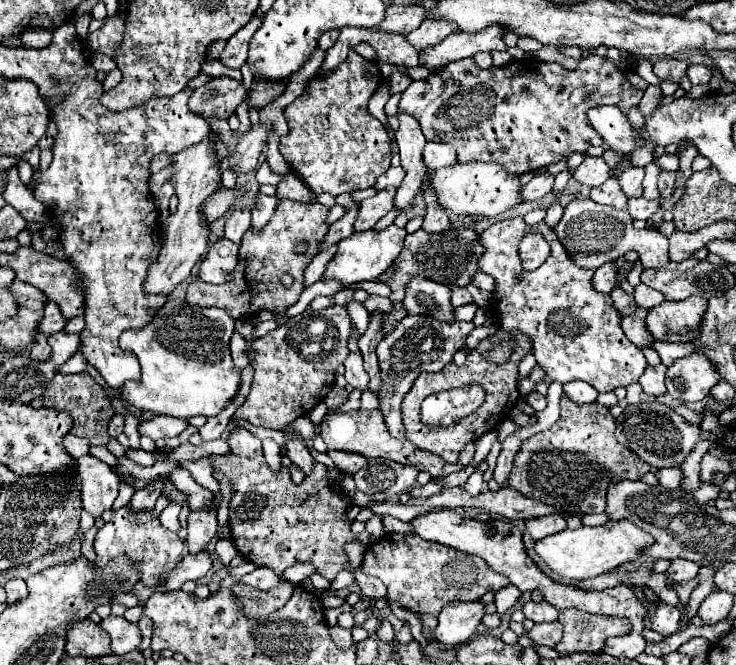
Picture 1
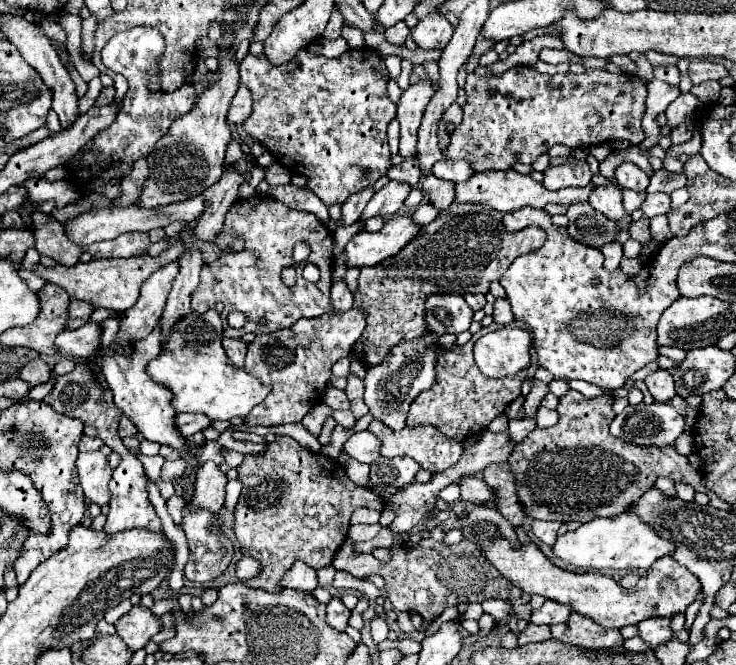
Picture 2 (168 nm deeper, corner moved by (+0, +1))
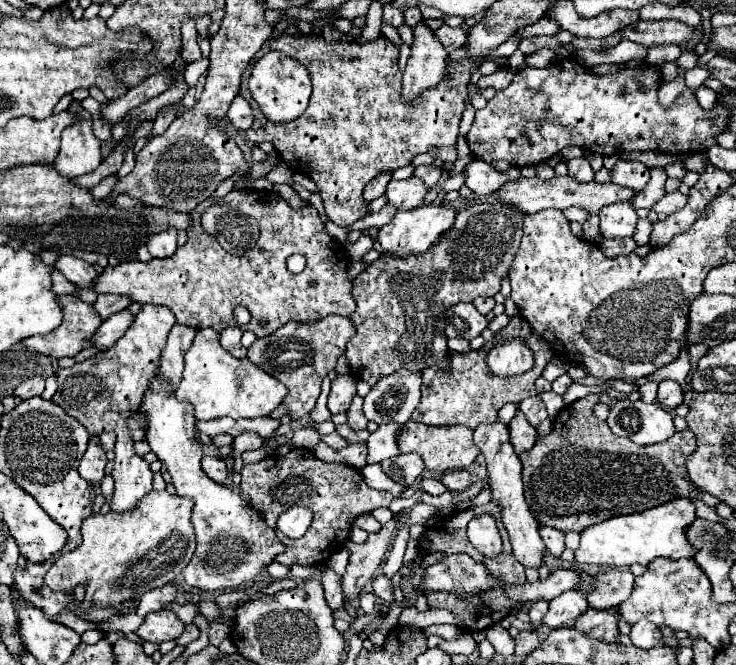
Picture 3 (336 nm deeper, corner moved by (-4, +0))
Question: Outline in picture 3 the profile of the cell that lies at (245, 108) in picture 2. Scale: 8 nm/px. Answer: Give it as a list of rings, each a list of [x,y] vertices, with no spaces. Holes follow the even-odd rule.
[[[238,95],[238,97],[232,101],[232,105],[230,105],[230,109],[228,109],[228,121],[230,121],[236,129],[242,129],[242,131],[246,131],[246,129],[252,127],[254,115],[252,115],[252,109],[250,109],[248,101],[246,101],[242,95]]]

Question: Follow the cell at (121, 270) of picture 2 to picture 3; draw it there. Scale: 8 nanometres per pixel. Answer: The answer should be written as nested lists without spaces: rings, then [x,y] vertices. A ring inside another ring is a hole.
[[[232,190],[223,197],[223,204],[256,218],[260,225],[258,243],[238,257],[226,253],[214,235],[202,229],[200,218],[212,204],[212,198],[208,198],[191,211],[188,241],[172,257],[150,259],[148,263],[128,261],[114,267],[108,265],[96,277],[92,289],[96,293],[128,295],[140,305],[166,305],[176,315],[176,323],[186,323],[196,329],[214,327],[220,333],[226,327],[240,327],[242,331],[254,331],[256,337],[268,337],[288,321],[318,321],[328,315],[348,317],[354,311],[352,281],[348,279],[350,257],[342,243],[326,233],[314,207],[294,211],[274,191]],[[292,253],[306,257],[306,269],[298,275],[286,269],[286,259]],[[238,305],[250,311],[250,323],[236,323],[234,309]],[[262,319],[268,321],[266,327],[260,325]]]

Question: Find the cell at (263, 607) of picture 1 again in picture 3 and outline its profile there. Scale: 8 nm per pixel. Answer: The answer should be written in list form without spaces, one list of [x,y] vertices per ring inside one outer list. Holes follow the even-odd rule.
[[[292,447],[284,457],[272,455],[254,465],[244,465],[240,491],[242,495],[246,495],[250,507],[260,513],[268,527],[274,527],[276,519],[292,505],[306,505],[314,513],[310,529],[304,537],[288,539],[286,535],[278,535],[286,551],[280,553],[276,561],[286,567],[294,563],[316,565],[328,561],[330,553],[340,551],[346,545],[350,527],[356,517],[378,507],[388,507],[394,499],[388,491],[376,491],[368,487],[364,479],[360,483],[358,469],[344,463],[326,463],[314,457],[312,451],[298,447]]]

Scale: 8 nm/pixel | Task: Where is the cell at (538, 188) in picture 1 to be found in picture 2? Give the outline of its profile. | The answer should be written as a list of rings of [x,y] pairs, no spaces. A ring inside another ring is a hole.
[[[570,158],[570,160],[564,160],[560,166],[548,168],[544,172],[542,184],[548,190],[560,190],[566,186],[588,186],[590,180],[592,180],[592,174],[588,164],[584,160]]]

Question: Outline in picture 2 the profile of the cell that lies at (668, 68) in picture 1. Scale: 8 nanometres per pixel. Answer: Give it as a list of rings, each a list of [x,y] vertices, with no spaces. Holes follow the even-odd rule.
[[[646,52],[646,58],[652,66],[674,66],[678,64],[678,58],[672,54],[658,54],[658,52]]]

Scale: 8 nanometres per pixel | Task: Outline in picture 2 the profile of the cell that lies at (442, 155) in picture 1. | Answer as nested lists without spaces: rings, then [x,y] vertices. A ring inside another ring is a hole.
[[[442,160],[442,162],[436,162],[432,166],[434,170],[434,176],[436,178],[442,178],[442,180],[448,180],[448,182],[466,182],[466,178],[472,178],[474,170],[472,166],[466,162],[466,160]]]

